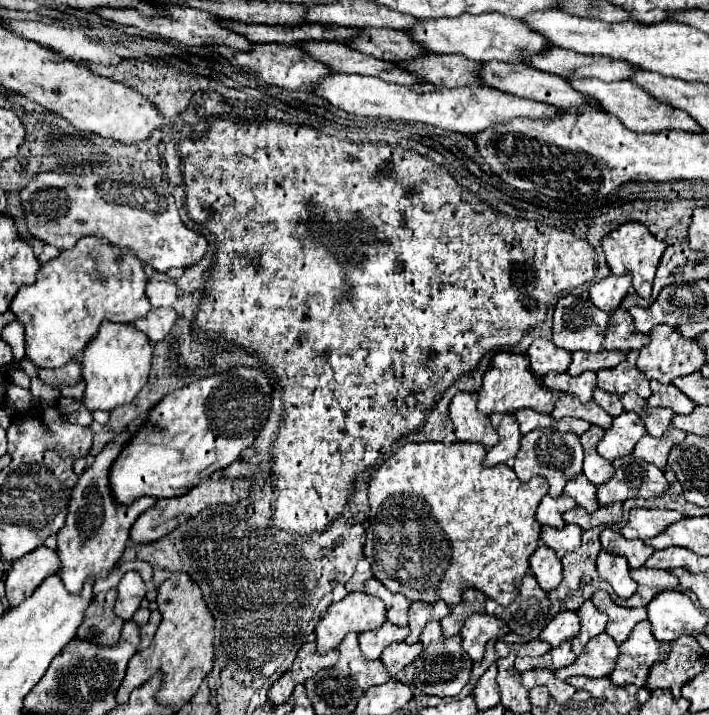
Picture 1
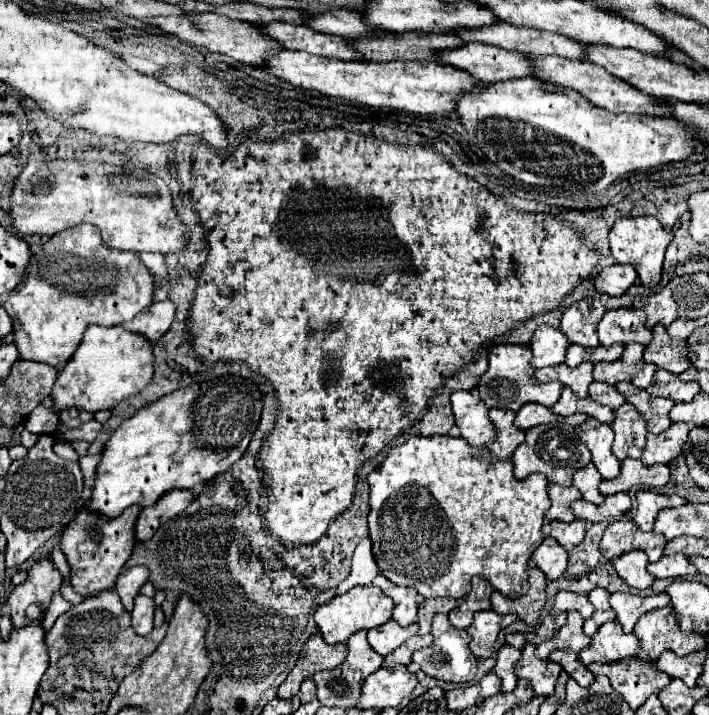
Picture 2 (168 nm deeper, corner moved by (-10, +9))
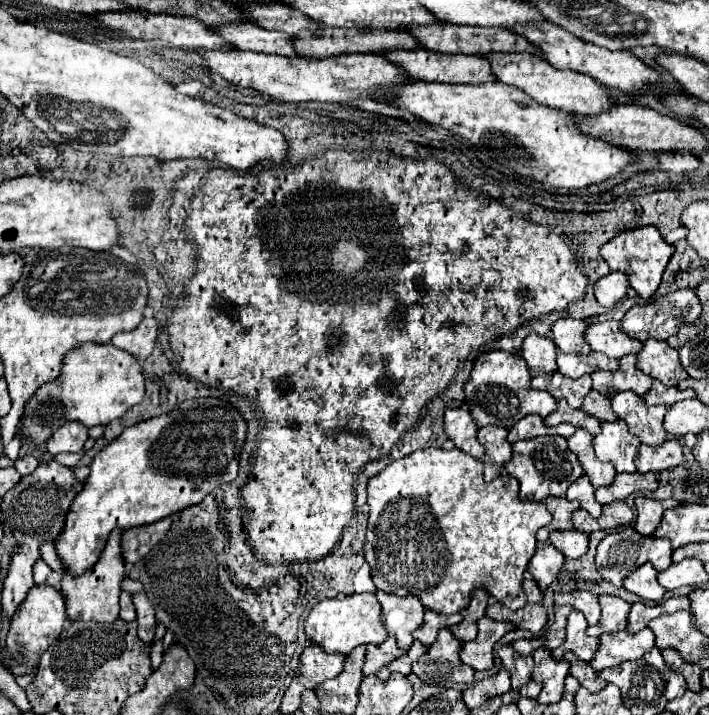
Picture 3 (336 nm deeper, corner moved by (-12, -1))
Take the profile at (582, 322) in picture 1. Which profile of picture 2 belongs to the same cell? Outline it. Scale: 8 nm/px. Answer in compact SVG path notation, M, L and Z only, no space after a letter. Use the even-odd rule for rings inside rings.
M582 299L568 309L564 309L560 319L560 331L568 337L570 343L582 347L598 347L596 327L602 315L606 313L602 299Z

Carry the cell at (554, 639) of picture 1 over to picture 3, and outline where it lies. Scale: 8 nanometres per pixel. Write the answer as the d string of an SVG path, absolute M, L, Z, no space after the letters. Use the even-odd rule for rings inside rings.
M570 591L570 593L560 593L556 595L556 605L570 605L572 609L578 609L584 613L588 625L596 625L600 619L600 605L598 597L592 595L590 591Z

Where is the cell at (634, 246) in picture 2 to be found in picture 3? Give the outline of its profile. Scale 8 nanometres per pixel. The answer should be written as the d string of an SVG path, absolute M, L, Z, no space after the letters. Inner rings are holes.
M646 225L646 227L638 227L638 229L628 229L628 231L622 231L618 233L612 241L608 241L602 249L600 249L602 257L606 259L606 263L610 265L612 271L622 271L630 285L636 289L636 293L642 297L642 299L650 299L654 295L654 291L658 289L660 285L660 279L662 279L662 273L664 273L664 267L668 263L668 259L672 257L674 253L674 247L668 245L660 231L652 225Z

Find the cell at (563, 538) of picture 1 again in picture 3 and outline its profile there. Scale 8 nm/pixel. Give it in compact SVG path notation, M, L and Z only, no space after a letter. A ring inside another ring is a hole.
M552 531L550 541L566 559L578 559L588 551L588 535L582 531Z

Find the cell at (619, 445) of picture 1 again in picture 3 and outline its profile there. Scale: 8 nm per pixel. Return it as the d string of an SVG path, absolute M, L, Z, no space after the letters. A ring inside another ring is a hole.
M622 419L614 423L602 423L602 433L594 437L594 449L600 461L608 461L616 471L634 473L638 457L640 439L628 433L628 427Z

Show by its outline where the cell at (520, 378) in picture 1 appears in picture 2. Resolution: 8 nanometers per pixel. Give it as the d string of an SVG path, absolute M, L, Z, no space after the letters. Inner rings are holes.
M500 343L494 345L490 355L488 355L488 371L480 377L476 389L480 393L480 399L486 403L488 409L492 407L500 407L500 409L510 409L510 411L518 411L522 405L526 403L540 403L546 407L552 407L560 393L562 393L562 385L560 383L542 383L534 377L534 369L530 365L532 353L528 349L528 345L512 345L512 343Z

